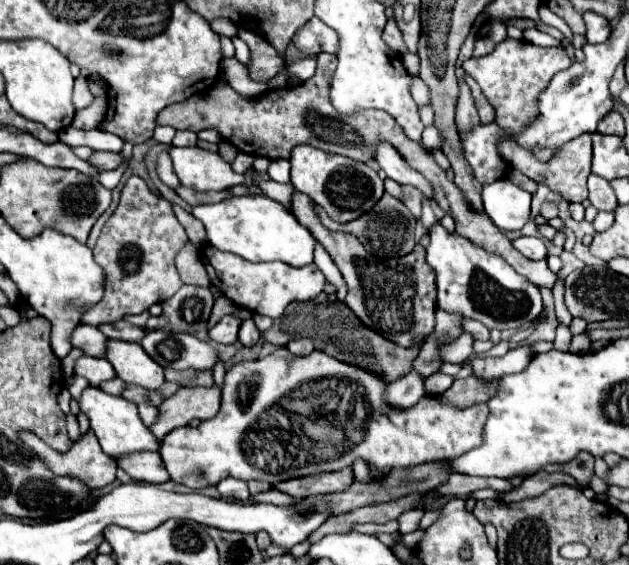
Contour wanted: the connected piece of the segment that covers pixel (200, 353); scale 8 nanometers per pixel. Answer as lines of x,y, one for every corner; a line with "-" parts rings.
150,330
140,340
140,346
154,362
158,362
164,368
176,370
206,370
212,368
218,358
218,352
210,344
200,342
198,338
186,332

